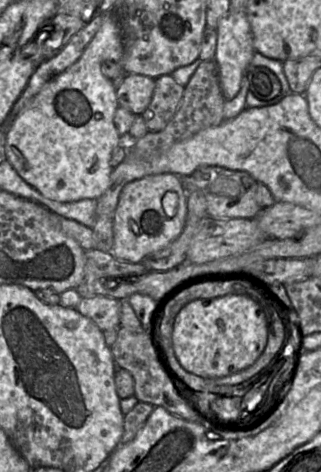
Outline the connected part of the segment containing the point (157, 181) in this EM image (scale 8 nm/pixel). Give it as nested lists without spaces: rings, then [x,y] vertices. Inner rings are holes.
[[[170,174],[149,175],[134,180],[122,189],[113,214],[113,256],[124,262],[141,263],[147,256],[166,248],[182,233],[187,217],[187,193],[182,178]],[[167,192],[177,196],[173,217],[168,217],[162,208],[162,198]]]

